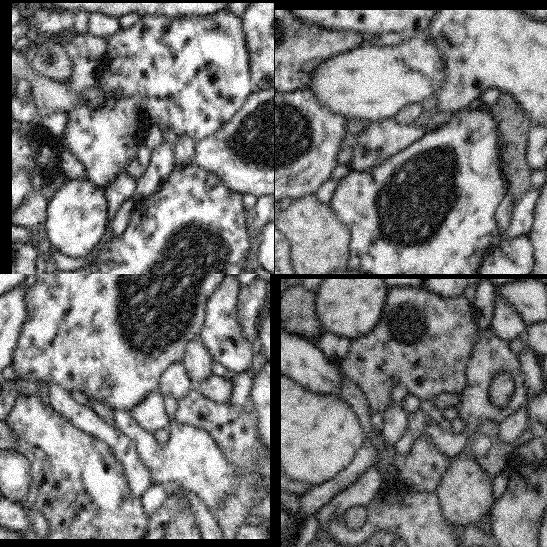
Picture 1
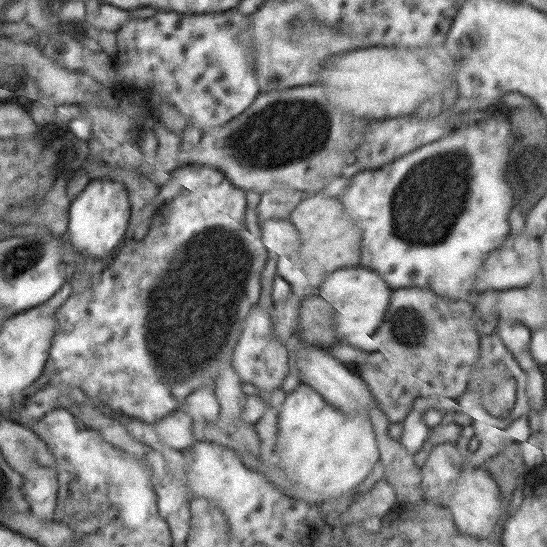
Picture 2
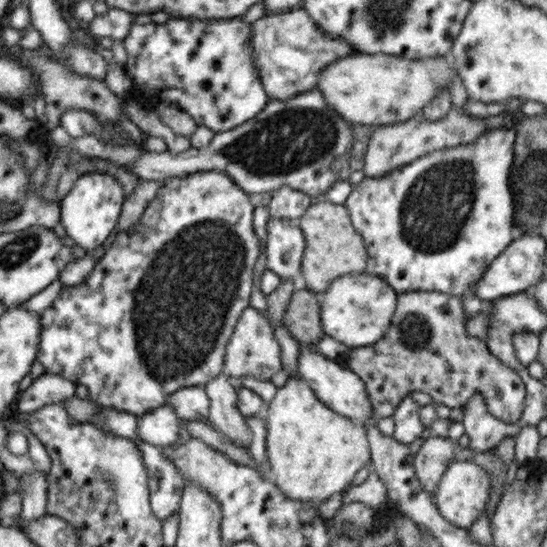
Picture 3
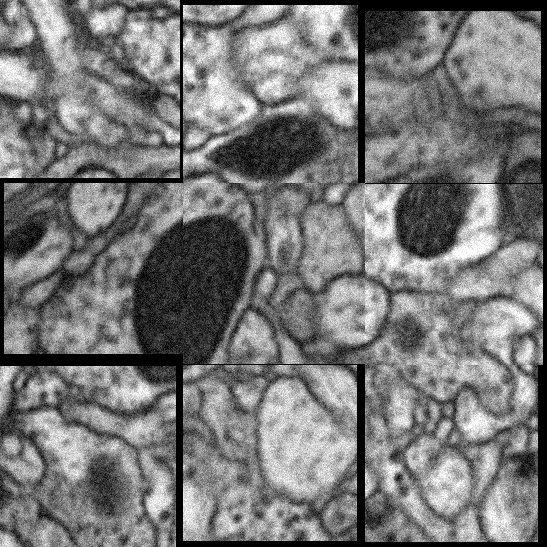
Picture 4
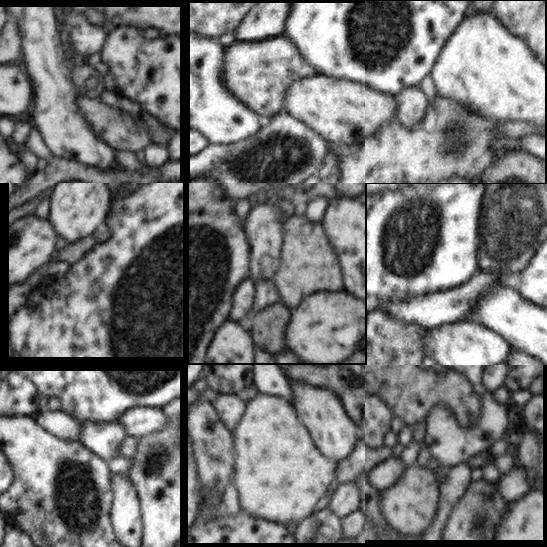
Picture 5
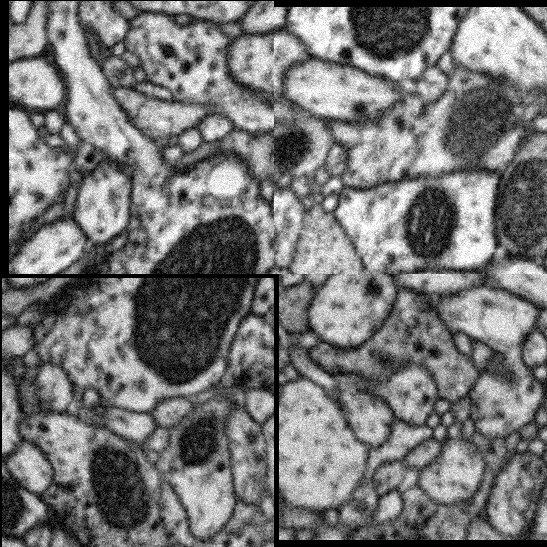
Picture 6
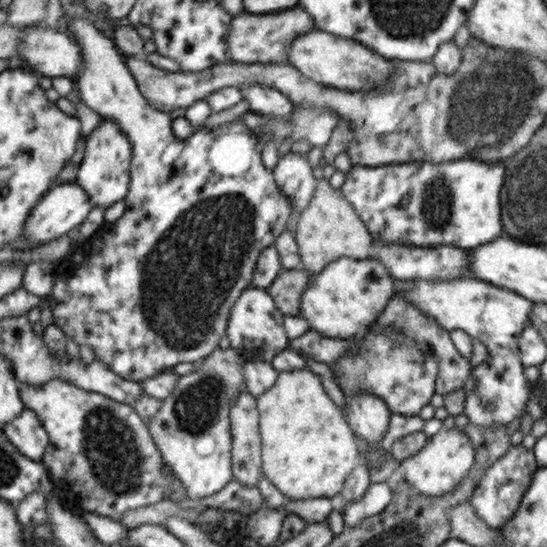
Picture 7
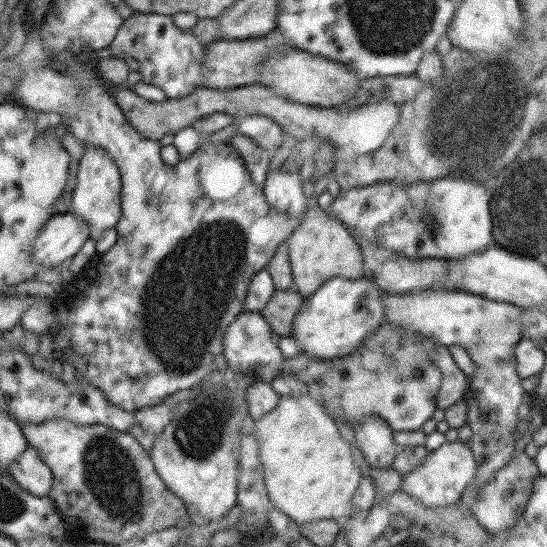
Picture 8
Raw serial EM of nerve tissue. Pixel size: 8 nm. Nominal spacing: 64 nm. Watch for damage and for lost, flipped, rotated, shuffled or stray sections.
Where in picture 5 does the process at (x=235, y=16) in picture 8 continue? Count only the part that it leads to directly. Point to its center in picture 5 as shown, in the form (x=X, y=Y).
(x=269, y=17)

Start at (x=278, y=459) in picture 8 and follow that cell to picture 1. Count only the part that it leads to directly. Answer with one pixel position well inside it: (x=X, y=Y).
(x=313, y=436)

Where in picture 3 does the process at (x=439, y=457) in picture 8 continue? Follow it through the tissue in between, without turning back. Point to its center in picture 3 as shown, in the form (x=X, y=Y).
(x=461, y=498)

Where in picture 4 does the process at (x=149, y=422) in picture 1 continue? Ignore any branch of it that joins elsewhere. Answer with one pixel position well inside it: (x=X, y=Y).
(x=141, y=431)

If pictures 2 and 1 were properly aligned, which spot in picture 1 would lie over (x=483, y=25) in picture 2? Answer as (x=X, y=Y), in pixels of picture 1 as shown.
(x=460, y=24)

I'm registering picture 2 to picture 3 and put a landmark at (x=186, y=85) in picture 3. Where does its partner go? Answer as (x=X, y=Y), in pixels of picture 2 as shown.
(x=177, y=79)

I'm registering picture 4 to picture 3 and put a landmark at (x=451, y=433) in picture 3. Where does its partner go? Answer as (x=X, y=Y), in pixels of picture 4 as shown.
(x=441, y=427)

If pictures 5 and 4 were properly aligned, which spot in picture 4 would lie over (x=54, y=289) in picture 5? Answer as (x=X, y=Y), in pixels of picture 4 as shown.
(x=77, y=282)

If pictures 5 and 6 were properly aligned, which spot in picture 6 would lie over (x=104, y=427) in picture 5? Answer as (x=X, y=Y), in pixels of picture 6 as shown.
(x=142, y=419)

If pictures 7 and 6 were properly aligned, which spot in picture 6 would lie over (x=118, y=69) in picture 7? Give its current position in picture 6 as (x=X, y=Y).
(x=111, y=100)

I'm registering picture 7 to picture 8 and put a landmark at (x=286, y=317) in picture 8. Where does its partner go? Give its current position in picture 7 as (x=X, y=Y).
(x=290, y=295)

